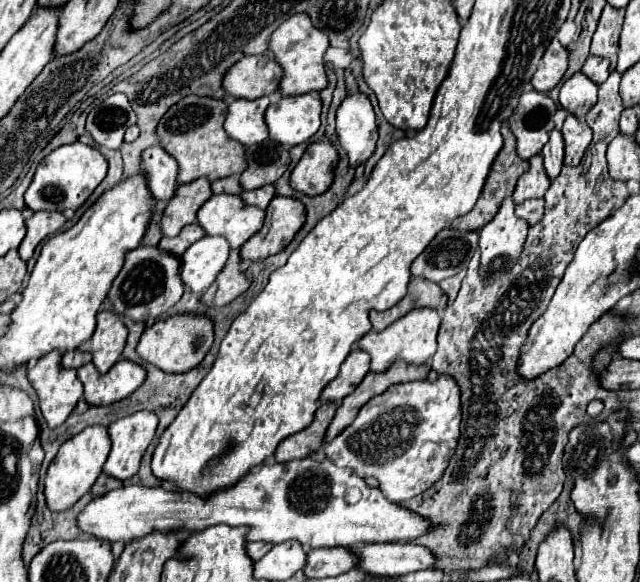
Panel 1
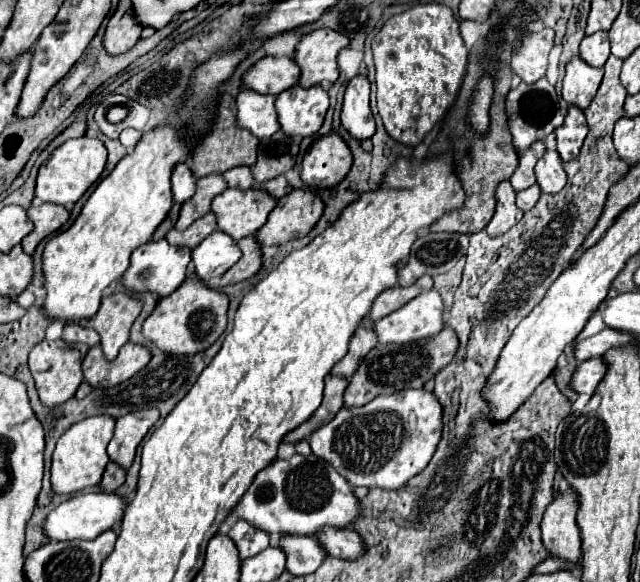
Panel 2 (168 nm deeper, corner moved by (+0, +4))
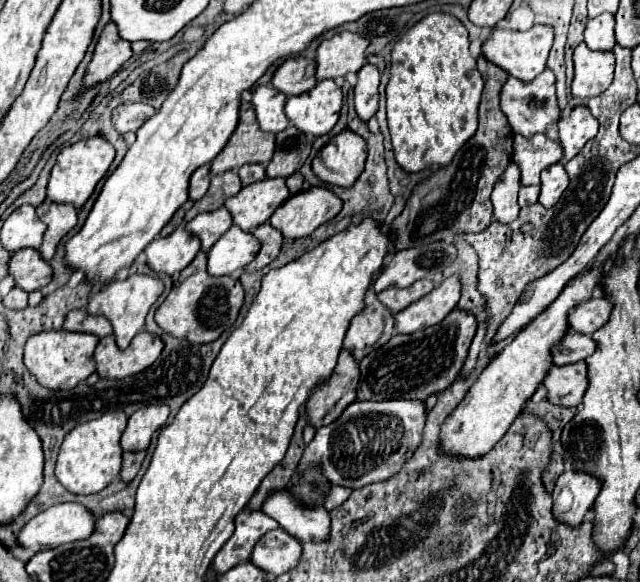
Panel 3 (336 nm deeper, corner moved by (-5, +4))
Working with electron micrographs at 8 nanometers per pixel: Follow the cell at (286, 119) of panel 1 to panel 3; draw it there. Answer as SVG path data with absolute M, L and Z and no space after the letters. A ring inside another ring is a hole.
M322 80L312 90L300 96L290 96L286 100L284 112L290 124L304 134L324 136L338 122L340 108L342 90L334 84L334 80Z

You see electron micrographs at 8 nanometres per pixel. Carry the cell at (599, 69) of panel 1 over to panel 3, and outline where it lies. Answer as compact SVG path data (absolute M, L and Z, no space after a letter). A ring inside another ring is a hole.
M600 14L592 20L588 20L588 26L584 30L584 42L590 50L610 52L616 44L616 40L614 40L614 16Z

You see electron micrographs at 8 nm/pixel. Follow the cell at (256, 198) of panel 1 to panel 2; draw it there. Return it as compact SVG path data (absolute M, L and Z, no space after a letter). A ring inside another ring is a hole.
M277 176L277 178L273 178L273 180L265 182L265 184L261 184L259 188L269 190L269 194L273 194L275 198L283 198L283 196L289 192L289 184L287 184L285 176Z

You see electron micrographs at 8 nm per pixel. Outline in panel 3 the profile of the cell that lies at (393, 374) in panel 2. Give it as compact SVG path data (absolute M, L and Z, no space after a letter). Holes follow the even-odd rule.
M452 310L440 324L402 336L394 334L384 346L372 350L366 358L360 362L360 382L358 382L358 400L394 400L394 398L404 398L404 400L426 400L430 394L438 394L446 386L450 386L456 376L460 374L464 360L468 356L470 342L476 334L476 318L468 312L462 310Z

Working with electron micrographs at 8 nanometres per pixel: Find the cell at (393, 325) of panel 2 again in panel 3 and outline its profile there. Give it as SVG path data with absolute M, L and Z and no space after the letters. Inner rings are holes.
M450 276L430 294L394 314L396 332L414 334L420 328L428 328L442 322L456 308L458 298L460 298L460 282L456 276Z

